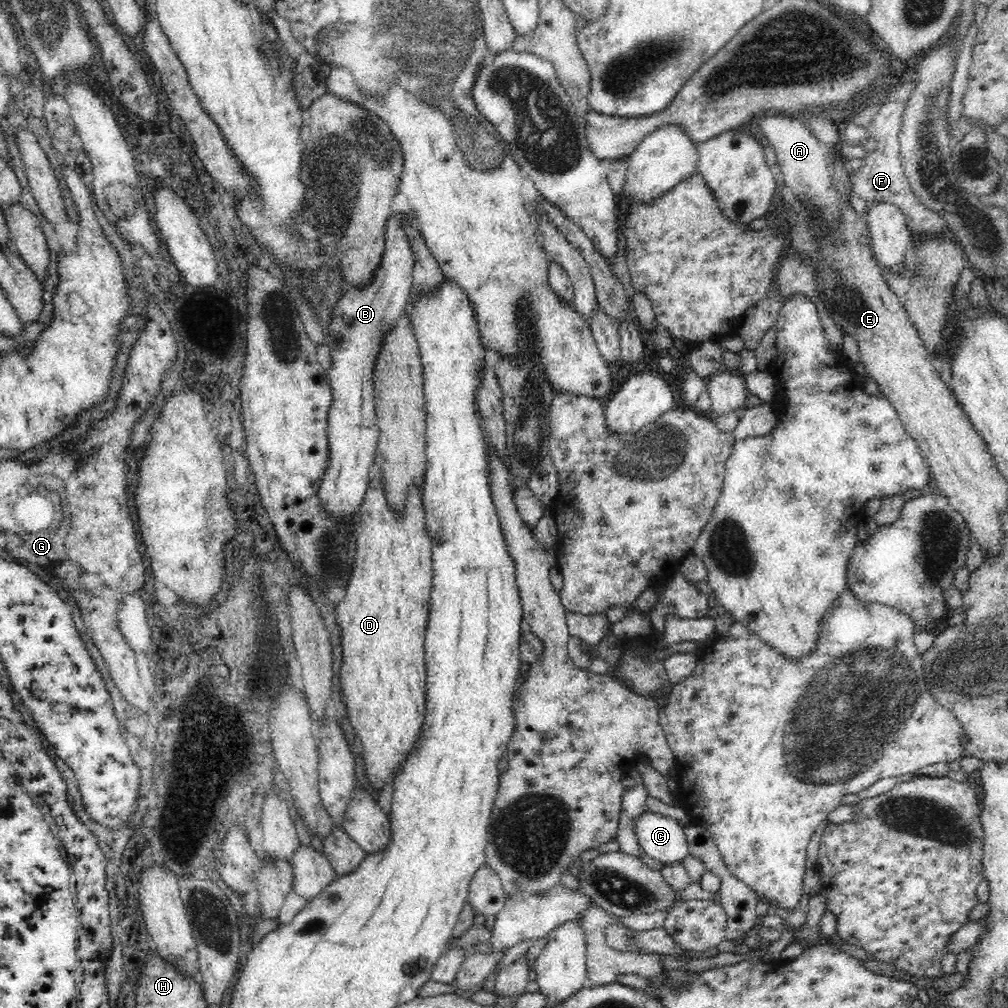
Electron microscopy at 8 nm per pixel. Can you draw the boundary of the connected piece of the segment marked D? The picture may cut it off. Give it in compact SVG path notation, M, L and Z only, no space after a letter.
M382 477L374 478L366 488L361 504L360 528L356 535L356 554L346 597L337 605L337 622L342 632L341 688L346 697L348 720L356 739L362 741L364 770L374 788L389 786L397 768L419 739L426 720L426 629L434 570L432 539L428 536L423 505L423 489L408 488L403 511L398 515L384 495Z

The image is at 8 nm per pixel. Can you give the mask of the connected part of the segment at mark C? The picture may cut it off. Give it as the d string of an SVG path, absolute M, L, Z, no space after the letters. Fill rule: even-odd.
M646 810L642 816L638 816L634 833L638 837L643 853L662 864L676 864L688 856L688 840L685 839L686 833L684 832L686 825L688 824L680 824L679 820L674 820L671 816Z

